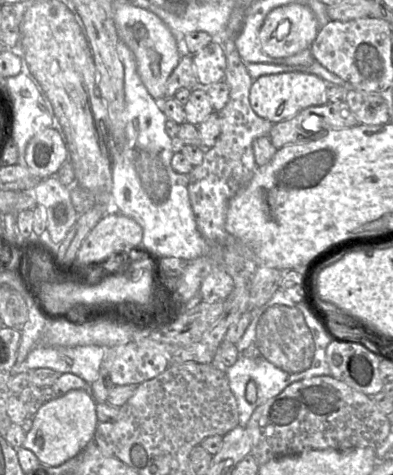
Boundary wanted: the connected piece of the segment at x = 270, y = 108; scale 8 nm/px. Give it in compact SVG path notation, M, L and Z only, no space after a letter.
M289 72L261 76L253 81L250 89L250 105L253 111L273 124L284 121L311 106L328 103L328 84L317 75L304 72Z

